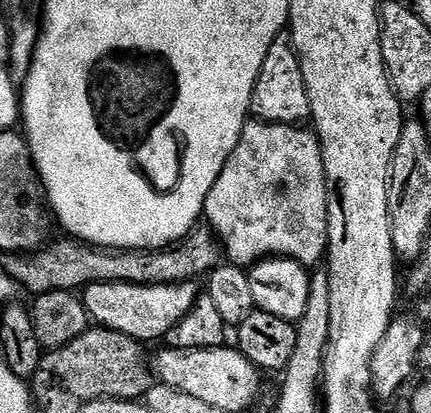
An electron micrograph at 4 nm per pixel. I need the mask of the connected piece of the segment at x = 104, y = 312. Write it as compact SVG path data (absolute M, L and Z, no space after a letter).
M196 281L173 285L115 285L102 283L83 290L82 298L88 316L99 328L130 335L135 341L149 343L155 337L167 338L168 332L188 318L202 289Z

